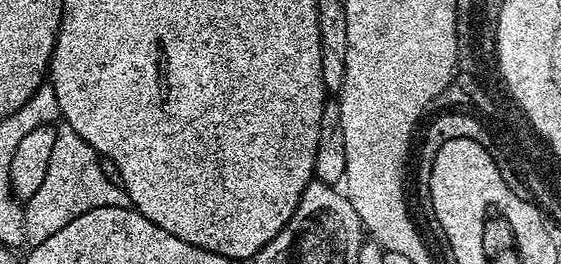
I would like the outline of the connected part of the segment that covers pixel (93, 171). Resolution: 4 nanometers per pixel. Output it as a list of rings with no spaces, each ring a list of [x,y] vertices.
[[[65,123],[55,125],[55,138],[53,139],[53,151],[49,151],[49,171],[45,171],[45,180],[41,187],[37,187],[37,195],[33,195],[23,205],[23,239],[28,246],[34,247],[45,243],[45,239],[50,239],[56,231],[61,231],[68,223],[73,223],[85,211],[97,211],[97,207],[125,207],[132,208],[131,200],[127,192],[123,190],[122,185],[111,183],[101,171],[99,164],[100,156],[73,127]]]

